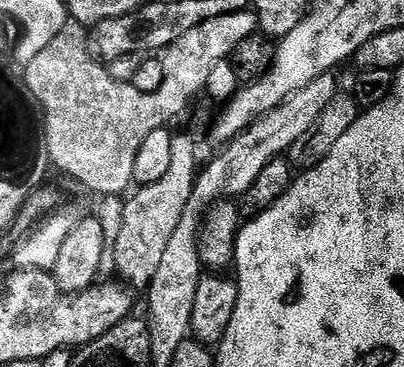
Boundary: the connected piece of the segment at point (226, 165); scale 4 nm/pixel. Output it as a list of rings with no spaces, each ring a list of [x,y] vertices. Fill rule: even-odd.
[[[332,73],[319,76],[307,84],[307,88],[299,88],[287,100],[283,100],[274,110],[267,112],[241,133],[238,138],[224,147],[218,158],[209,162],[209,167],[196,175],[193,194],[187,201],[179,226],[168,241],[163,260],[156,269],[155,276],[147,287],[149,294],[149,314],[147,321],[154,343],[166,342],[169,348],[178,346],[190,337],[191,308],[195,308],[195,292],[199,289],[199,280],[203,277],[203,267],[199,260],[197,234],[201,230],[201,220],[209,207],[222,200],[237,200],[259,180],[259,172],[271,164],[273,158],[280,158],[301,137],[322,120],[322,114],[334,104],[338,97],[337,82]]]

